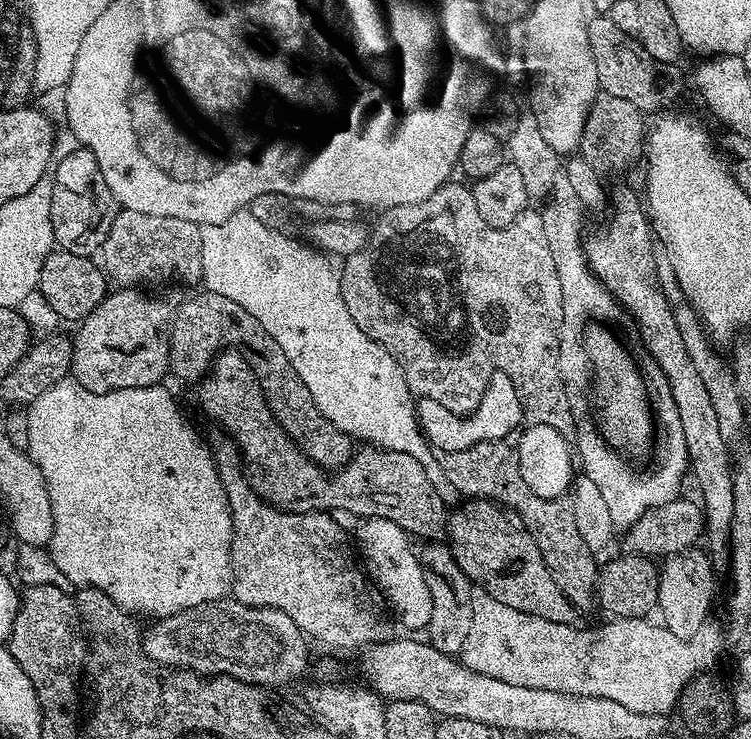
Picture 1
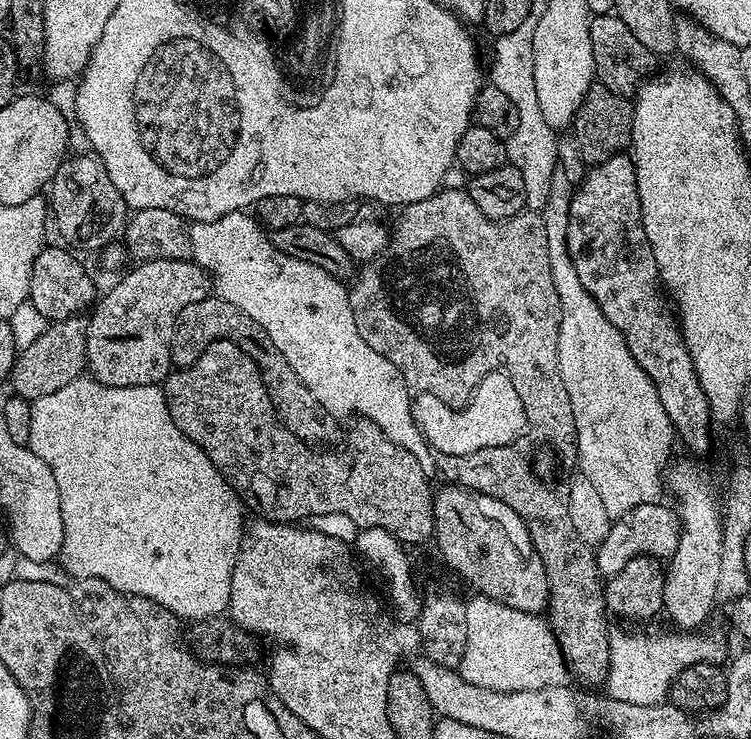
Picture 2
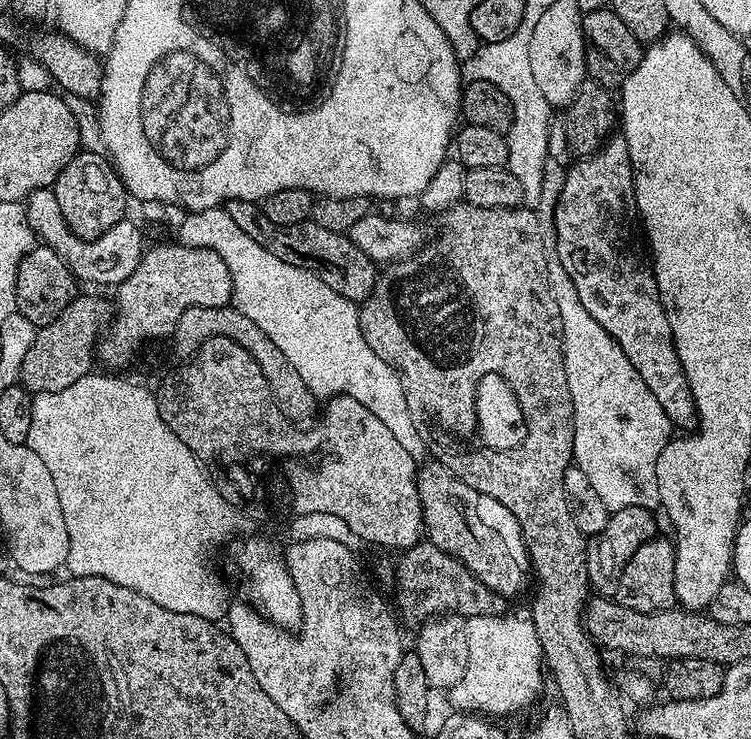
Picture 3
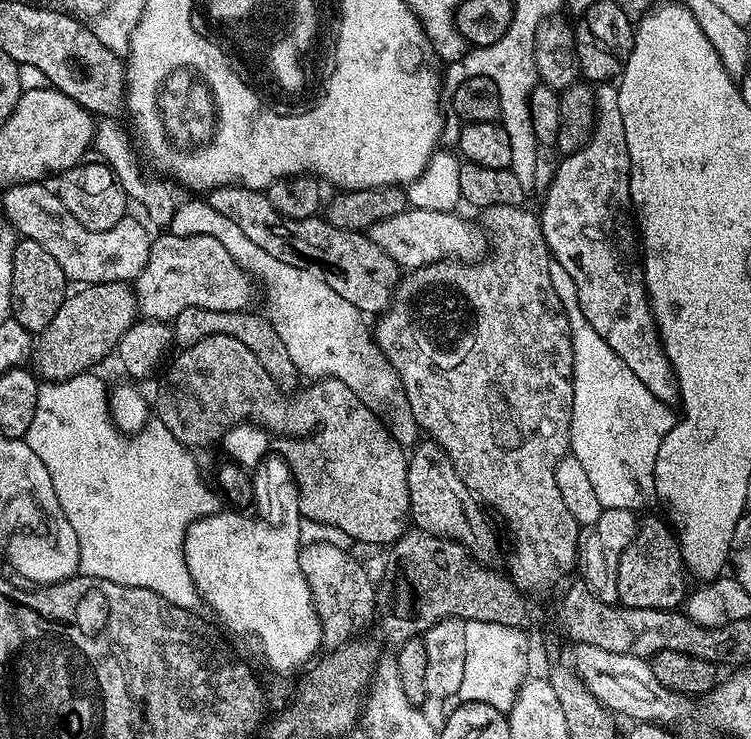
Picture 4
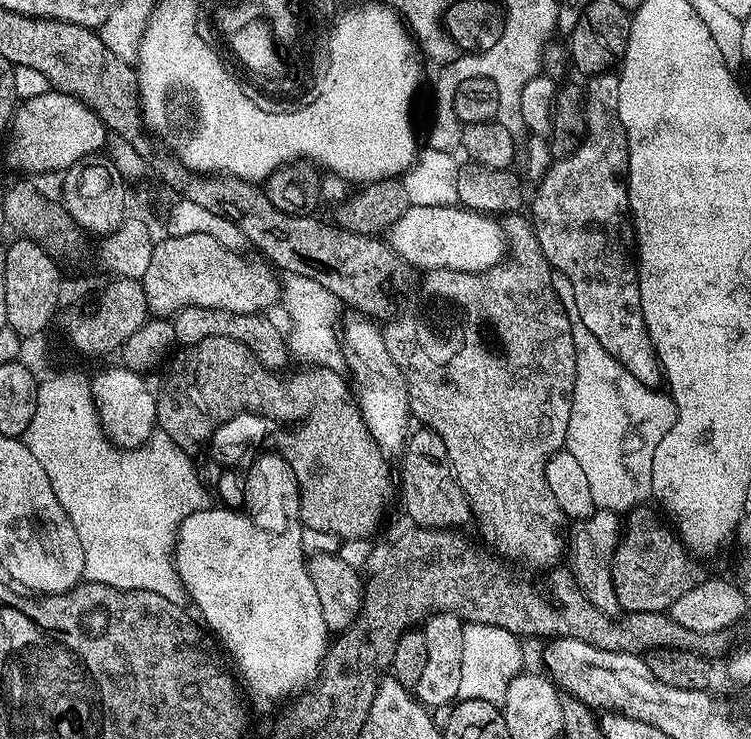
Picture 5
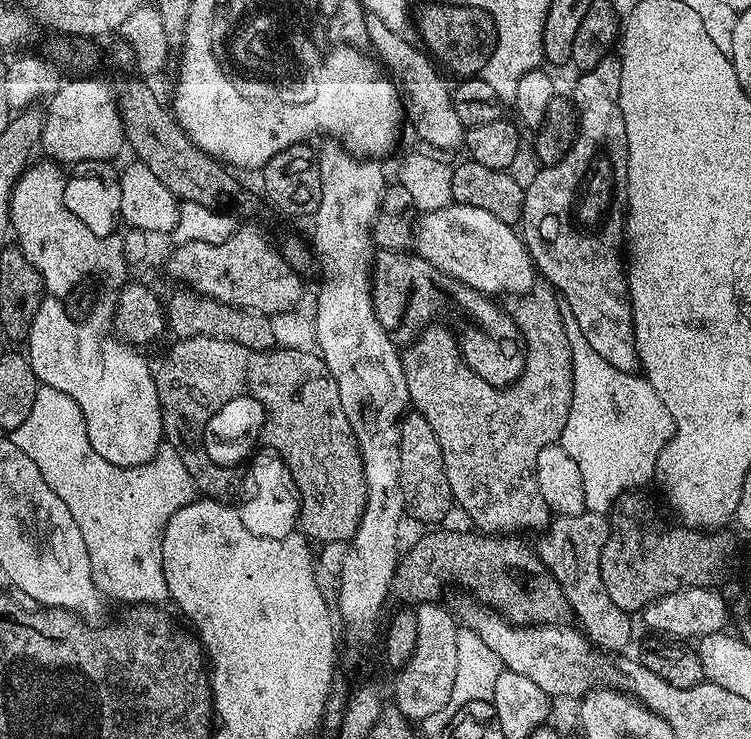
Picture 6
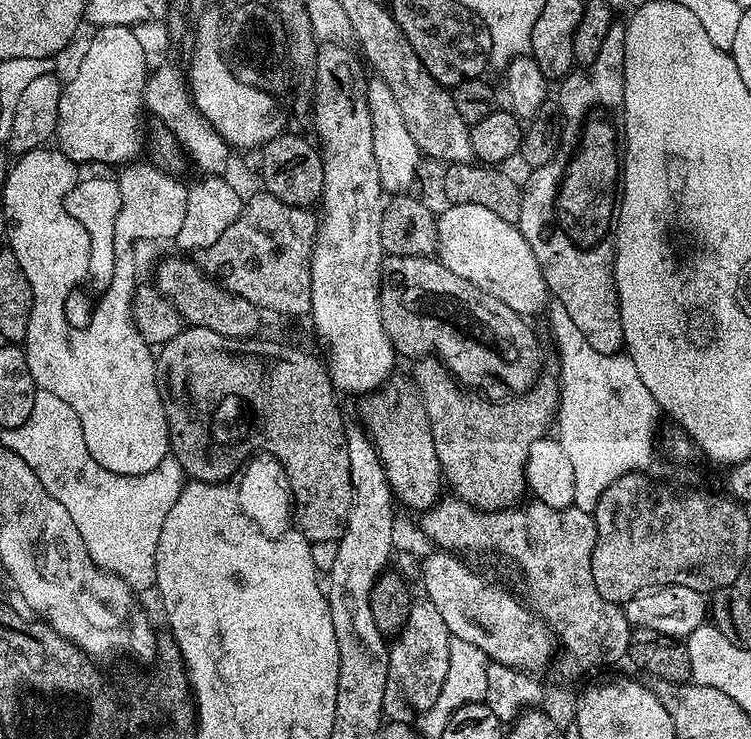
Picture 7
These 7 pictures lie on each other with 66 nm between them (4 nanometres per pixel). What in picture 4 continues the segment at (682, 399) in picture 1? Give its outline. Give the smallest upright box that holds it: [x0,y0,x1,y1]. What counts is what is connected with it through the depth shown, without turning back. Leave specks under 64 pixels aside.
[538,84,680,406]

